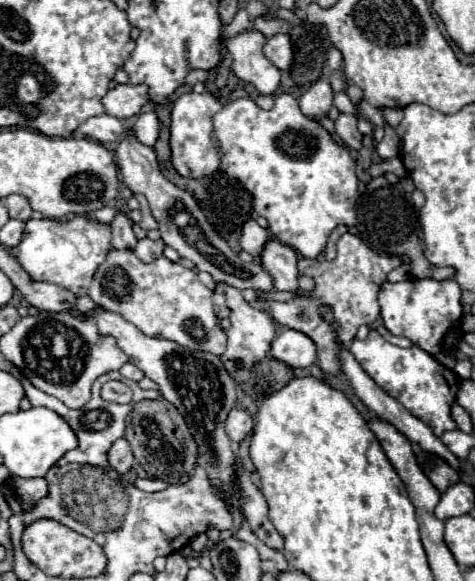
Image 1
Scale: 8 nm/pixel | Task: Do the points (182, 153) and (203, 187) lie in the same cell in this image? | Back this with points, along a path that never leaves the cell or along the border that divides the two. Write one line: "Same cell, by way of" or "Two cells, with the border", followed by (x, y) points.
Two cells, with the border (170, 134), (171, 161), (180, 176), (197, 179), (198, 176), (211, 176), (221, 169)

